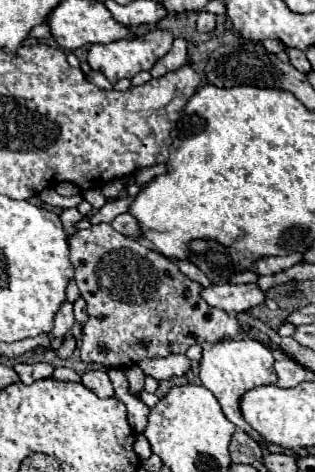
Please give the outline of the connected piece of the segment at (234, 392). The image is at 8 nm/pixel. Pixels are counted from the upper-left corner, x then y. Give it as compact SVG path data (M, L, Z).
M252 338L216 342L210 348L202 350L198 376L202 380L202 386L206 386L216 396L216 400L220 402L220 408L222 408L224 416L234 426L244 430L250 438L254 438L258 444L264 444L260 434L256 434L254 430L248 430L248 424L244 422L244 418L240 418L240 394L244 394L244 390L252 390L256 386L264 386L264 384L274 384L276 382L272 350L268 346L264 346L262 342L258 342L258 340L252 340Z

